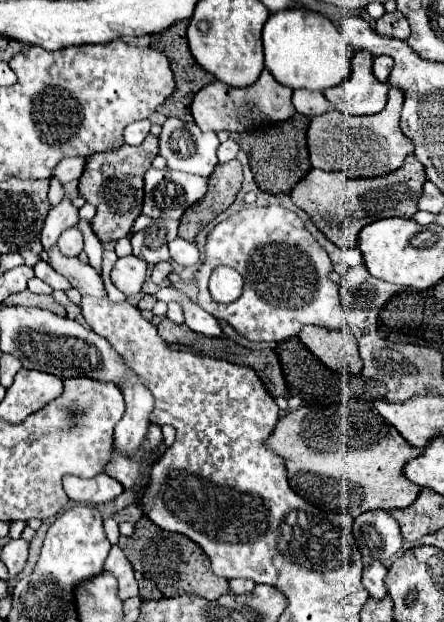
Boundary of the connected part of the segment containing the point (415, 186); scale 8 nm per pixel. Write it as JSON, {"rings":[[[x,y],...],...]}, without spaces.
{"rings":[[[408,155],[400,169],[382,177],[348,179],[338,171],[328,173],[322,169],[310,169],[310,173],[290,191],[290,199],[296,207],[310,215],[312,223],[324,233],[326,239],[336,243],[340,249],[352,249],[356,247],[362,227],[384,217],[412,217],[418,211],[416,203],[424,181],[424,165],[414,155]]]}

